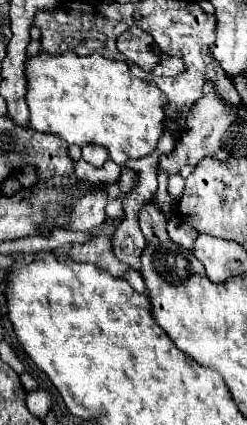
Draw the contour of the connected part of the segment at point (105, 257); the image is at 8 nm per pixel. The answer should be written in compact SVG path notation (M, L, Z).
M107 221L107 223L99 225L99 229L91 231L93 239L87 245L73 245L73 249L69 251L69 257L73 261L93 263L99 269L111 273L113 277L123 277L127 271L127 265L121 263L119 259L115 259L115 255L111 253L111 235L117 225L119 225L119 221L113 221L111 225Z

